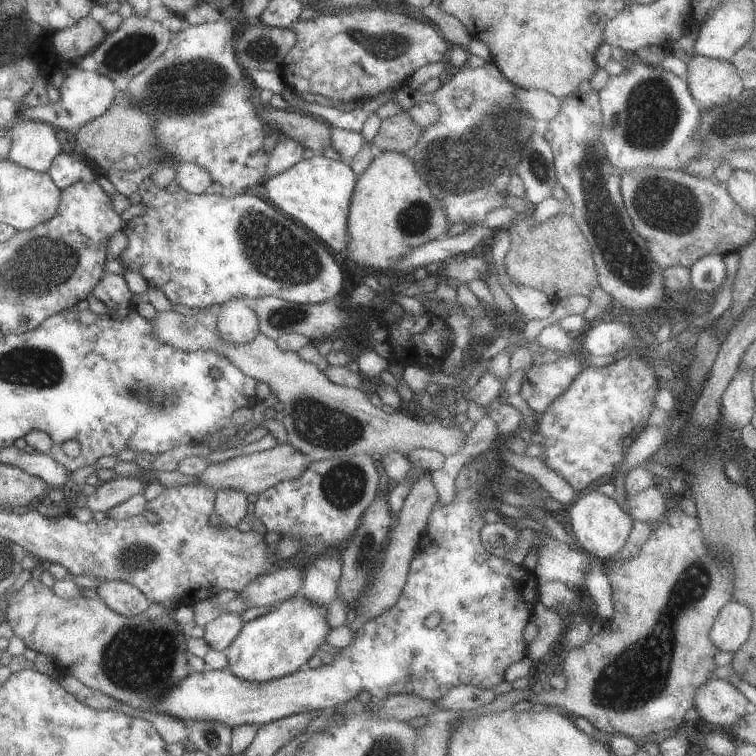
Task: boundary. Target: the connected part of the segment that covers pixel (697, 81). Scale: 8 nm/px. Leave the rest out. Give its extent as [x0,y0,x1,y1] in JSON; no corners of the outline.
[684,55,745,109]

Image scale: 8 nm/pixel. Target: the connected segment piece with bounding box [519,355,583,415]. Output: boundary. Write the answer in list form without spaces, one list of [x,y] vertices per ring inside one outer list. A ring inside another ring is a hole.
[[[572,355],[550,363],[533,363],[521,382],[519,394],[537,415],[541,415],[583,370],[581,363],[581,356]]]

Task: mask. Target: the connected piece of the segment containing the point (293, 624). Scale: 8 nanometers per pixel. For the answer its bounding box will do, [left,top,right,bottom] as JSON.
[224,596,331,682]

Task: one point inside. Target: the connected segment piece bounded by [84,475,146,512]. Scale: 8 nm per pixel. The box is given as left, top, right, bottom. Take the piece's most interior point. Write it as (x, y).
(110, 493)

